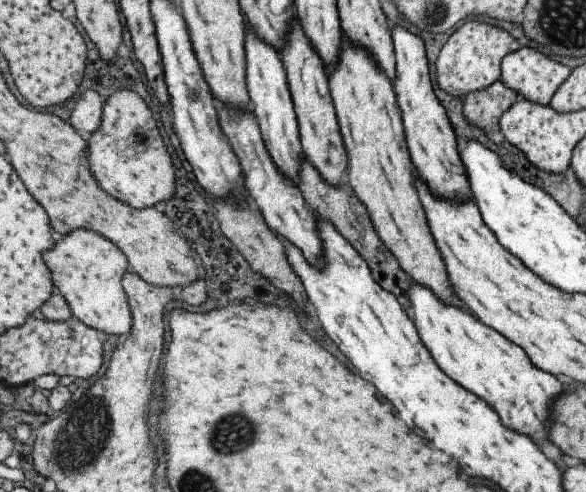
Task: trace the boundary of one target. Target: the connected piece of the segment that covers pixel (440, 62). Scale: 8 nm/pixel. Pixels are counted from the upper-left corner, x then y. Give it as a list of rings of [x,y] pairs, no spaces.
[[[465,21],[447,38],[435,61],[435,83],[441,91],[463,99],[468,93],[489,87],[500,79],[500,61],[504,55],[516,52],[519,43],[509,33],[489,24]]]

